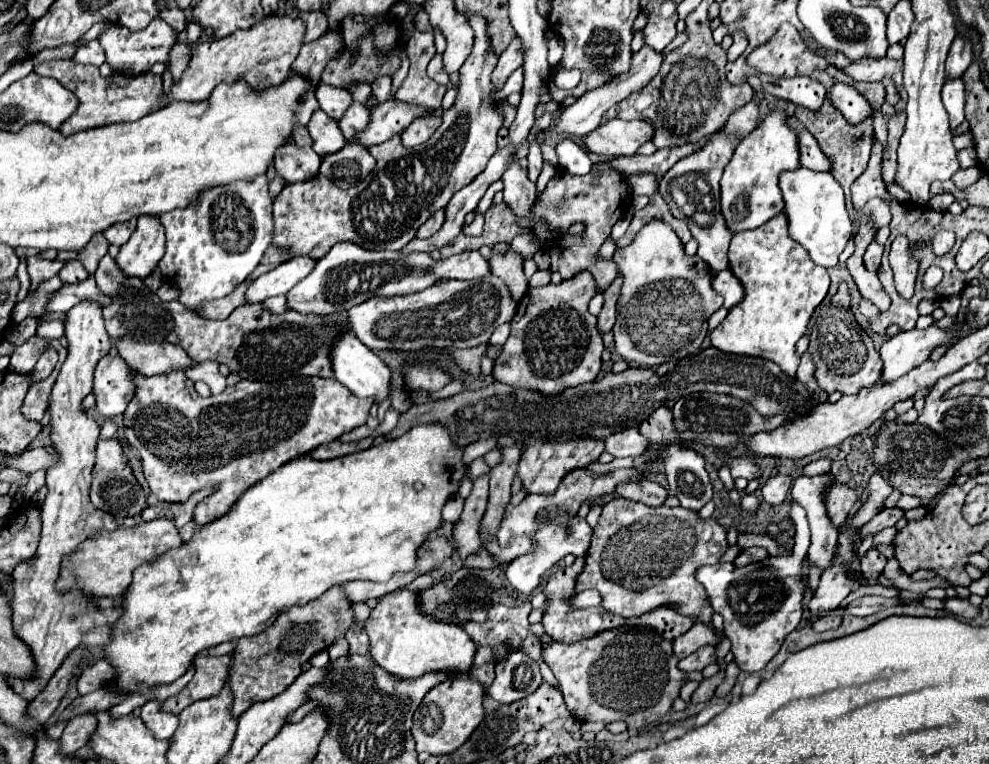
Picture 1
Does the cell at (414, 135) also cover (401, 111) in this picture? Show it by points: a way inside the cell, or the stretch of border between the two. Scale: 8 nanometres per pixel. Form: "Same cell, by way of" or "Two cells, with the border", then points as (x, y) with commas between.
Two cells, with the border (401, 137), (401, 134), (417, 118), (422, 118), (423, 116), (428, 116), (431, 114), (442, 117)

